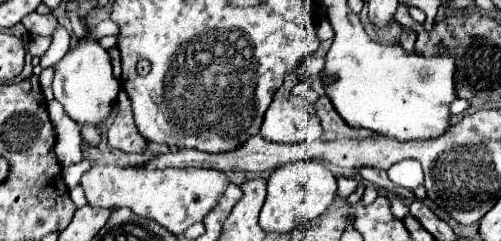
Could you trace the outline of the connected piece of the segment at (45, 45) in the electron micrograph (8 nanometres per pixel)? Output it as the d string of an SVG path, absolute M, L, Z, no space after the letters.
M33 35L29 41L29 53L33 57L41 57L51 45L51 37L41 37L41 35Z

